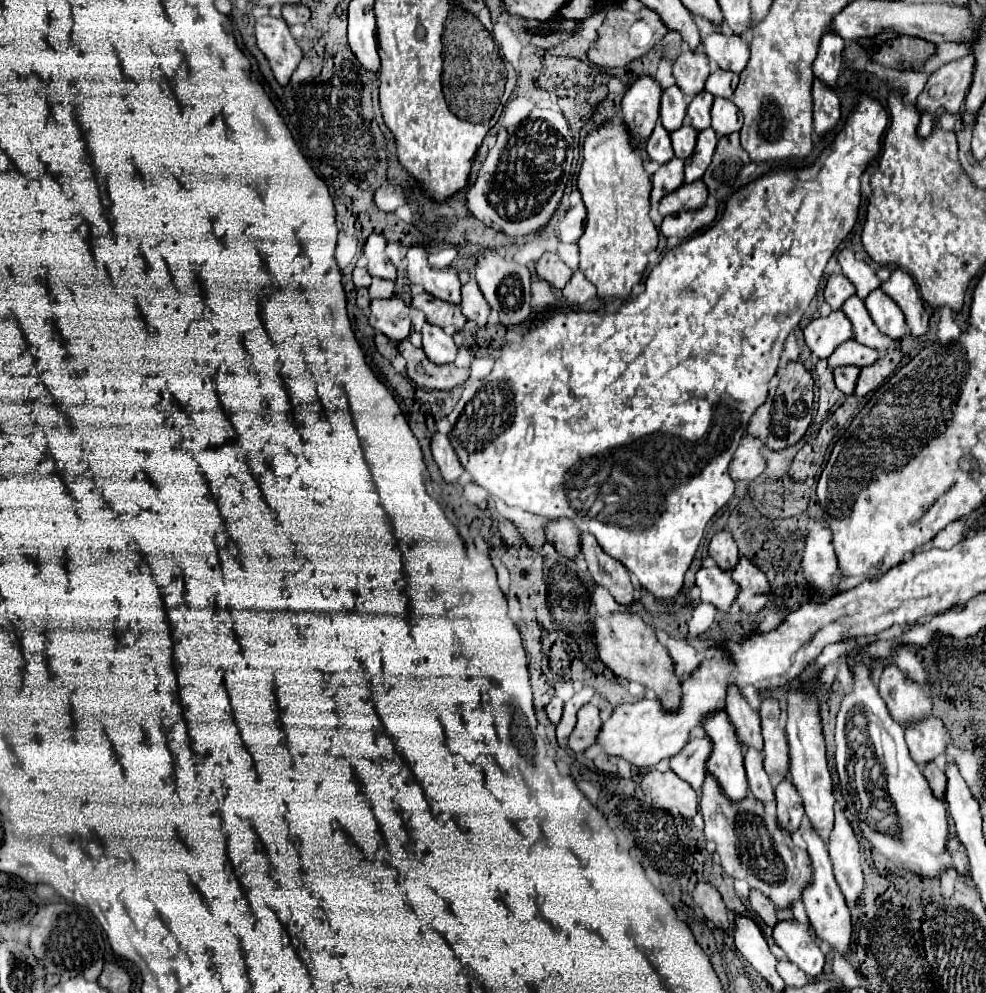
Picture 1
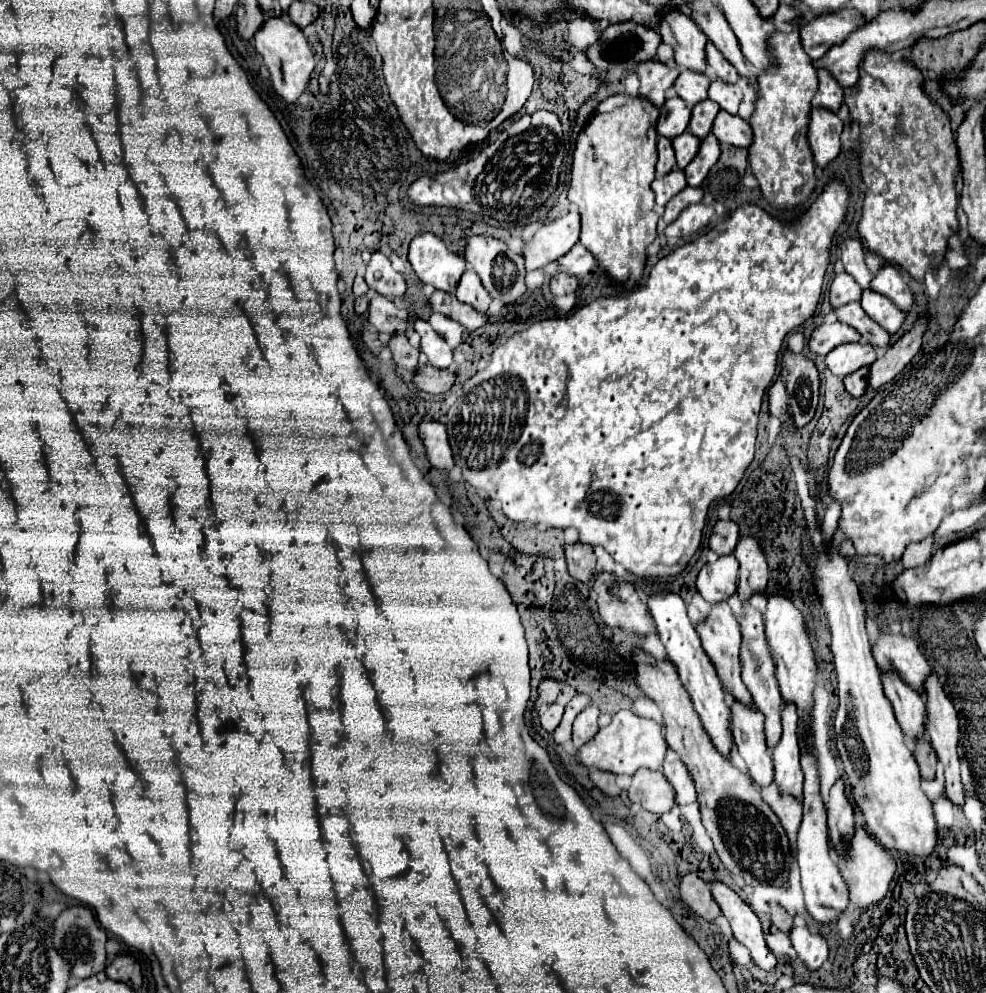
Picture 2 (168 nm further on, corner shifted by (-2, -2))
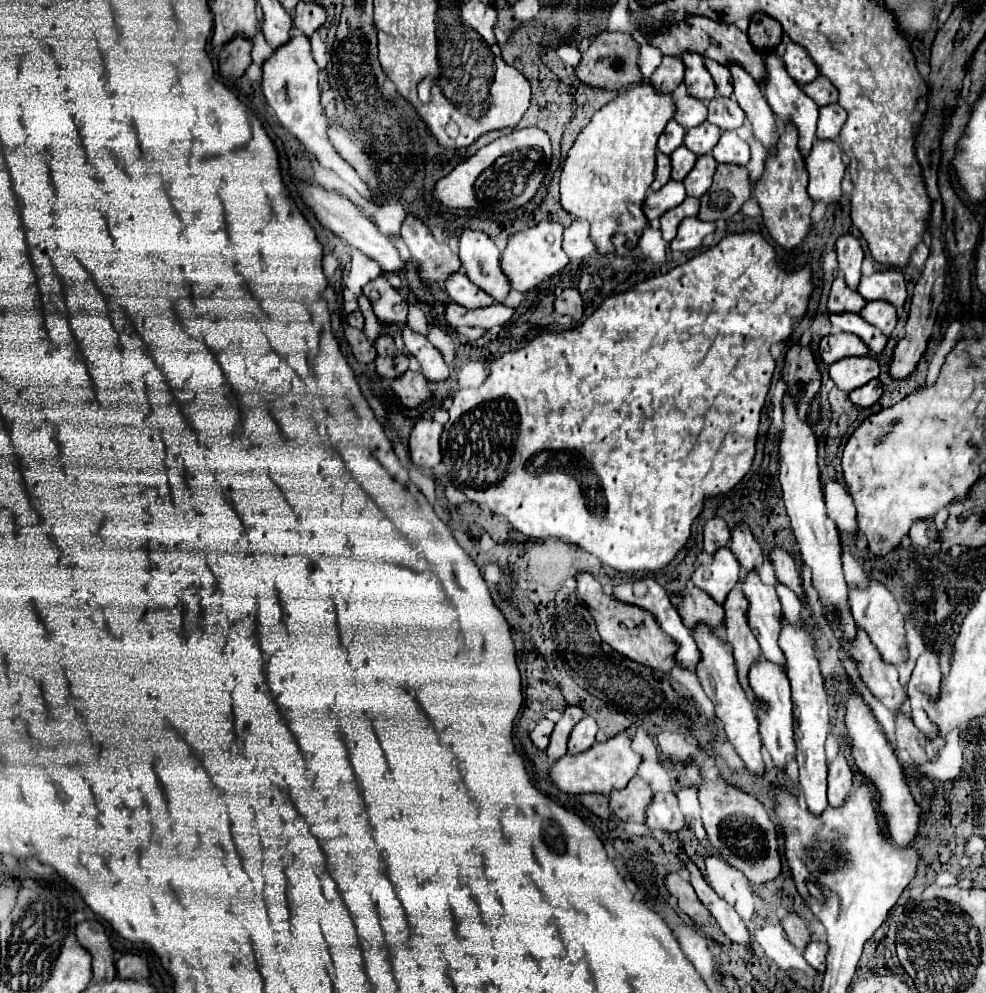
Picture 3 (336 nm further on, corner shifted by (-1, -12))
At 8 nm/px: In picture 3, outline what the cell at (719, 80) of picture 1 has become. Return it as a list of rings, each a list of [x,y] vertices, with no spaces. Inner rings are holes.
[[[715,96],[715,102],[709,102],[707,122],[715,124],[721,132],[737,130],[743,124],[743,120],[745,120],[745,114],[733,98]]]

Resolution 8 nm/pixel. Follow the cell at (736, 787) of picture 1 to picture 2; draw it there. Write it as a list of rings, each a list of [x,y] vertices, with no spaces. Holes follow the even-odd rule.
[[[666,594],[666,596],[652,596],[648,598],[648,608],[654,616],[656,622],[656,630],[660,634],[660,640],[668,652],[668,658],[676,664],[676,670],[680,674],[680,680],[684,684],[684,688],[688,690],[694,710],[700,716],[700,722],[706,730],[706,734],[710,736],[712,744],[716,746],[716,750],[730,760],[732,748],[734,748],[734,736],[732,736],[732,710],[726,704],[726,694],[722,690],[722,684],[716,676],[716,670],[712,666],[712,662],[708,660],[702,644],[700,644],[700,636],[696,634],[694,626],[688,620],[686,614],[686,604],[680,596],[676,594]]]

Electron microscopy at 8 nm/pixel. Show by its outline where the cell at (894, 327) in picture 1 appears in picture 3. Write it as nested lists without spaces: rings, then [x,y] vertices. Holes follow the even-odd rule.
[[[883,300],[867,302],[859,314],[865,318],[865,322],[877,326],[885,336],[889,336],[897,324],[895,306],[891,306],[889,302],[883,302]]]

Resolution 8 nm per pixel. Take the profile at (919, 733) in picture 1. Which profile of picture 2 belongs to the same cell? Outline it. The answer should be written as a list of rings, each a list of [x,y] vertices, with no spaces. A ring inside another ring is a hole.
[[[890,670],[882,676],[884,694],[892,702],[896,718],[910,740],[920,740],[926,736],[926,702],[924,698],[908,688],[896,670]]]

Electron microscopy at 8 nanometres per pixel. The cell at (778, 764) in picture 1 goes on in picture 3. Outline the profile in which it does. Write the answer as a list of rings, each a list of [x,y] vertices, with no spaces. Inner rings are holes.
[[[735,586],[727,594],[727,600],[723,602],[723,610],[725,610],[725,618],[723,618],[725,640],[729,640],[729,644],[733,646],[737,672],[739,672],[739,682],[751,698],[747,672],[751,668],[751,662],[759,660],[761,650],[759,650],[759,642],[755,642],[755,634],[751,634],[751,628],[747,626],[747,620],[745,620],[747,598],[739,590],[739,586]]]

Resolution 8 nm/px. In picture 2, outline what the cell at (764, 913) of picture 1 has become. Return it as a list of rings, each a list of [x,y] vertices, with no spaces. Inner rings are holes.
[[[770,902],[768,906],[770,906],[770,920],[772,920],[772,924],[776,928],[780,928],[782,932],[788,932],[792,928],[792,916],[788,916],[788,912],[776,902]]]

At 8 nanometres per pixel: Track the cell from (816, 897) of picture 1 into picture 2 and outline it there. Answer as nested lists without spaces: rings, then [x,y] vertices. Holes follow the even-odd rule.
[[[800,756],[802,770],[804,770],[804,820],[798,834],[798,866],[802,876],[802,890],[806,898],[808,914],[820,924],[836,922],[844,908],[848,906],[848,886],[840,876],[840,870],[830,856],[828,848],[828,824],[826,824],[826,810],[820,796],[820,780],[818,780],[818,764],[814,756]]]

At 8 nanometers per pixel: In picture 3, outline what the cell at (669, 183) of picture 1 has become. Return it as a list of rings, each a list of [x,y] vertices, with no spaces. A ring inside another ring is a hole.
[[[669,180],[667,186],[663,186],[657,192],[651,192],[645,202],[643,202],[643,212],[647,216],[647,220],[659,218],[661,214],[665,214],[667,210],[679,206],[685,200],[685,188],[681,182]]]

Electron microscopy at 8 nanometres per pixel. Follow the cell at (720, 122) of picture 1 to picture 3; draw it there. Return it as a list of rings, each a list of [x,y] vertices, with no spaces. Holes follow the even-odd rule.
[[[723,132],[711,154],[713,154],[715,162],[747,166],[747,162],[749,162],[749,144],[743,142],[737,136],[737,132]]]

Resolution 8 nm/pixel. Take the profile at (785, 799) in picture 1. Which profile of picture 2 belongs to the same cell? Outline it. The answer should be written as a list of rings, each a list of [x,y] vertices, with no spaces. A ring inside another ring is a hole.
[[[784,706],[782,710],[782,740],[774,748],[774,782],[780,794],[790,794],[802,800],[804,772],[800,768],[800,748],[796,736],[796,708]]]

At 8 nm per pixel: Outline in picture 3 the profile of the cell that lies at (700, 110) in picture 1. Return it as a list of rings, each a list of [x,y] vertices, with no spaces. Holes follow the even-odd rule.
[[[703,122],[703,126],[687,130],[687,134],[685,134],[685,146],[693,154],[703,156],[703,154],[709,154],[715,148],[715,144],[719,142],[719,136],[721,136],[721,130],[717,130],[709,122]]]

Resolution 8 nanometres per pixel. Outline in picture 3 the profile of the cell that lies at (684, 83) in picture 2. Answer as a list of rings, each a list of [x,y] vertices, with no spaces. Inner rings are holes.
[[[679,98],[677,100],[677,114],[675,120],[685,128],[695,128],[699,124],[703,124],[703,120],[707,120],[707,104],[705,102],[695,102],[693,98]]]

